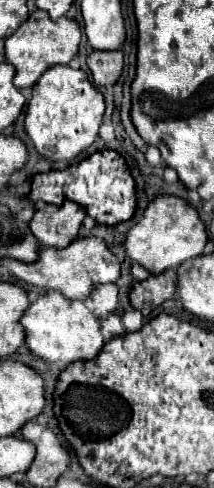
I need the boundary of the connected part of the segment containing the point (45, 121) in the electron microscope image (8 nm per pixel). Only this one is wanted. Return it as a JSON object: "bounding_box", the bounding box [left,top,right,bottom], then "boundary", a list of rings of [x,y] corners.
{"bounding_box":[26,66,104,160],"boundary":[[[70,66],[48,68],[32,90],[26,112],[26,132],[36,150],[48,160],[74,160],[98,136],[104,116],[104,96],[90,84],[82,70]]]}

